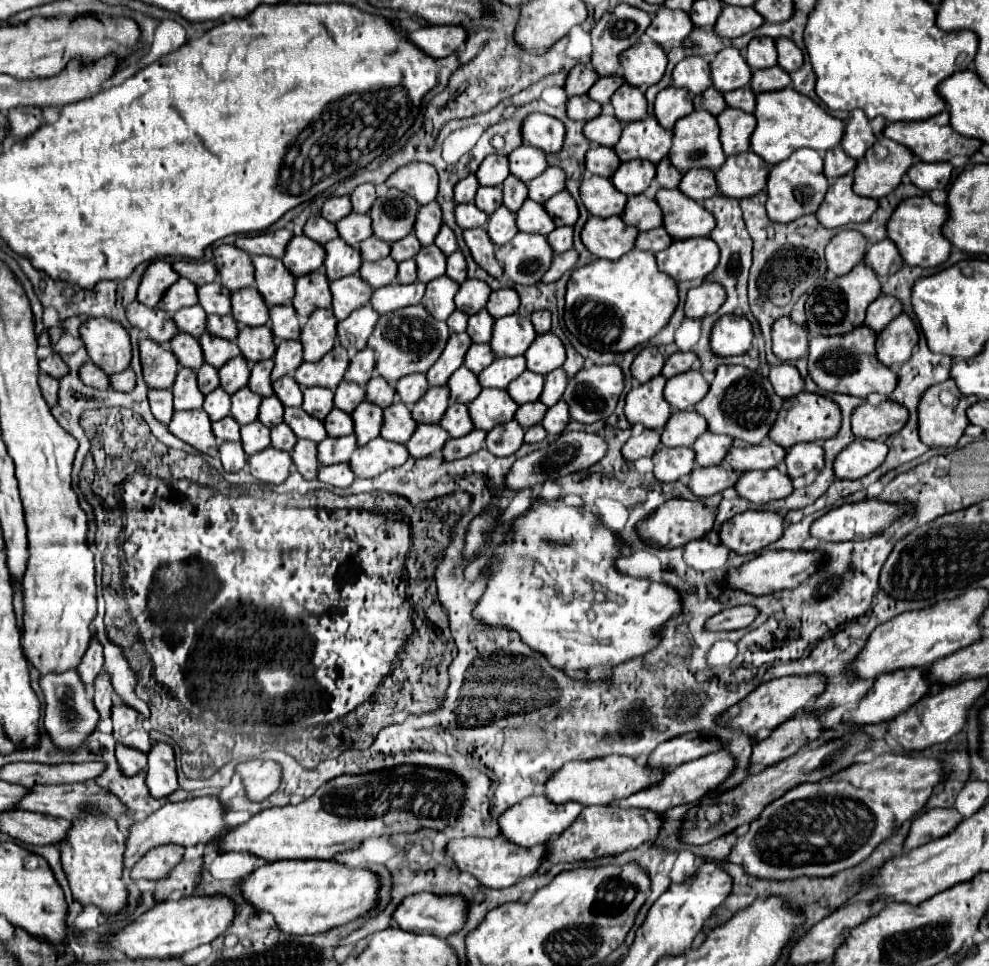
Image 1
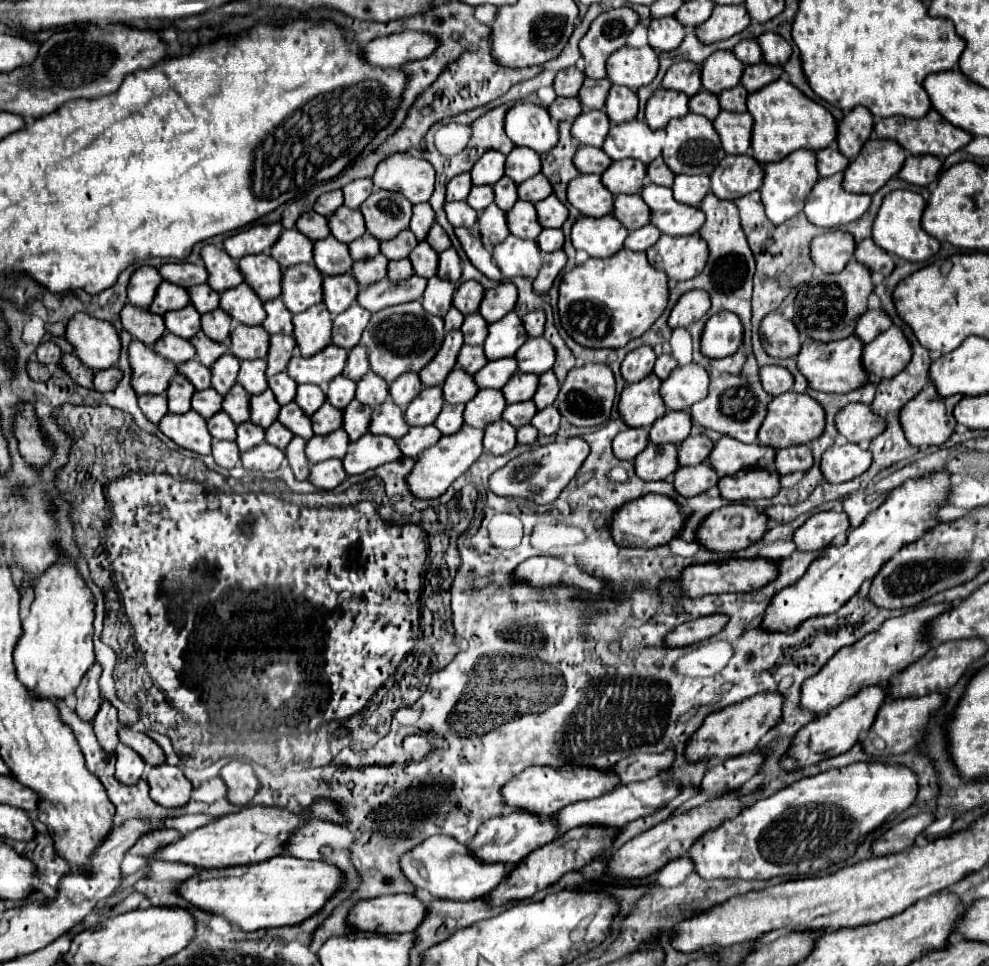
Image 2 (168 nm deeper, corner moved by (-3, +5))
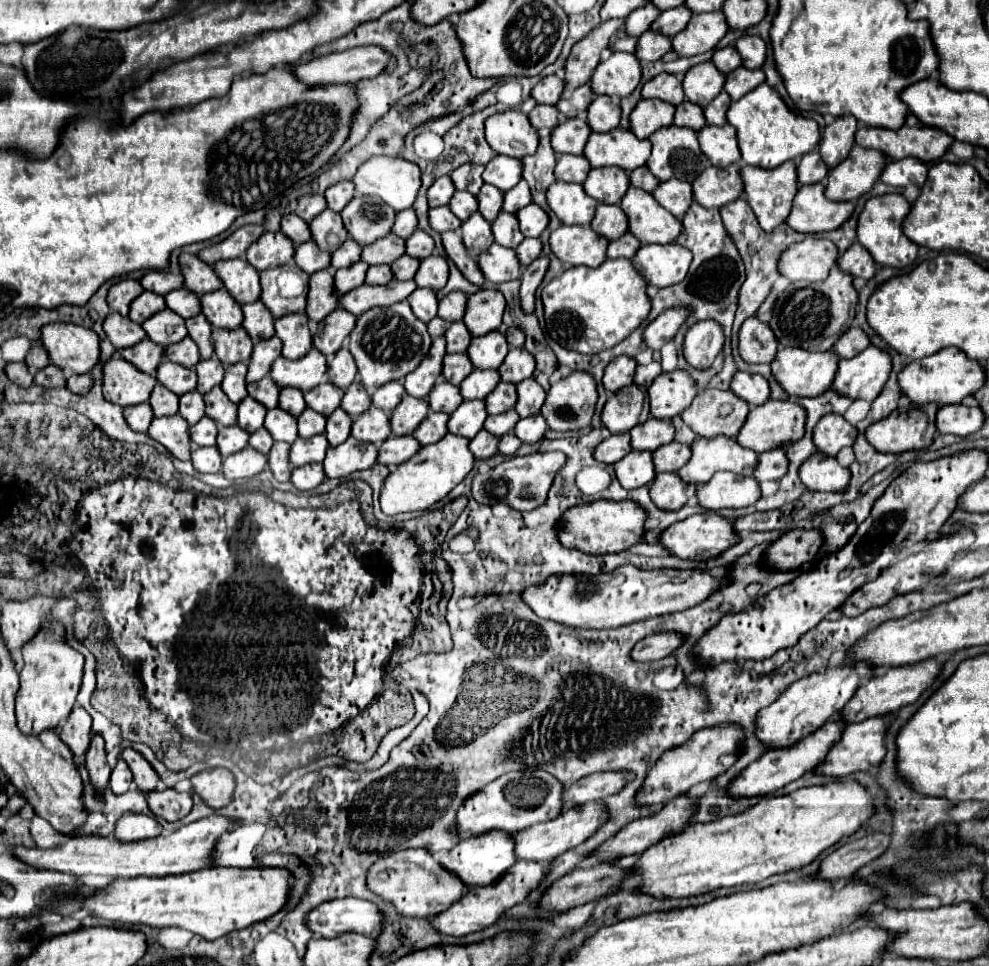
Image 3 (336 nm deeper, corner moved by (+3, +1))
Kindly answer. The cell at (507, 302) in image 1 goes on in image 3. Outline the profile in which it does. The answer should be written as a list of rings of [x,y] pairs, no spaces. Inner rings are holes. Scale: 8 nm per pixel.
[[[484,288],[468,296],[466,314],[462,320],[472,336],[484,336],[502,324],[504,308],[506,308],[506,300],[502,292]]]

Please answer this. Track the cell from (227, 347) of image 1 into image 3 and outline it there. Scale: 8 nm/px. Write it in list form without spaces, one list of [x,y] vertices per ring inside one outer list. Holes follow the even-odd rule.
[[[186,336],[182,342],[168,346],[164,352],[164,358],[170,362],[176,362],[176,364],[182,364],[186,368],[194,368],[200,362],[200,350],[198,350],[196,342],[190,336]]]

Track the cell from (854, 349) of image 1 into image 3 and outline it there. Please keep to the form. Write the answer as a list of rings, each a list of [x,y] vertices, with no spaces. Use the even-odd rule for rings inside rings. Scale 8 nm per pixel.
[[[782,348],[772,362],[772,374],[792,396],[818,396],[830,390],[840,356],[828,352],[808,352],[802,348]]]

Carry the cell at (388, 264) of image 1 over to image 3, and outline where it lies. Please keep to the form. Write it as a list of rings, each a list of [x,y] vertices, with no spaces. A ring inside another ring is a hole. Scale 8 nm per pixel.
[[[358,262],[358,264],[354,264],[354,266],[336,270],[336,276],[334,276],[336,290],[338,290],[340,294],[346,294],[346,292],[362,286],[364,280],[366,280],[368,268],[370,268],[370,266],[368,266],[366,262]]]

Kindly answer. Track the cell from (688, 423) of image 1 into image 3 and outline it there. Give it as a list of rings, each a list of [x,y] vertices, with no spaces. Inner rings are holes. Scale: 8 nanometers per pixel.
[[[650,416],[644,424],[638,424],[630,430],[632,448],[654,452],[656,448],[672,442],[674,434],[676,434],[676,430],[674,430],[672,420],[658,420],[658,418]]]

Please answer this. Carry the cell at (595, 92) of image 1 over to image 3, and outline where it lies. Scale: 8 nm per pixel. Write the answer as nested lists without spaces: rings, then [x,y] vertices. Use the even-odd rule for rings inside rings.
[[[584,84],[584,86],[578,86],[574,90],[564,92],[562,98],[560,98],[560,102],[556,106],[558,106],[558,110],[566,118],[576,118],[578,114],[582,114],[582,112],[588,110],[588,106],[590,106],[592,100],[594,100],[594,92],[592,92],[592,88],[588,84]]]

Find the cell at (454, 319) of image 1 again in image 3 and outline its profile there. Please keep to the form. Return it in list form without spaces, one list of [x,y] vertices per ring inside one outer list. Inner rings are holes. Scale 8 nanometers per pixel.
[[[436,316],[434,320],[430,320],[430,322],[428,322],[428,332],[430,332],[430,336],[432,336],[432,338],[444,336],[446,328],[448,328],[448,322],[446,322],[446,320],[442,320],[440,316]]]

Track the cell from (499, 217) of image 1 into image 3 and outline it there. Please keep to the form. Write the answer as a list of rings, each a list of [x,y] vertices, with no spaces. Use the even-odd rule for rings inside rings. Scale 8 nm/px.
[[[474,212],[466,222],[462,222],[460,228],[462,242],[470,254],[470,258],[478,258],[486,248],[494,244],[494,234],[492,234],[492,224],[482,218],[482,214]]]

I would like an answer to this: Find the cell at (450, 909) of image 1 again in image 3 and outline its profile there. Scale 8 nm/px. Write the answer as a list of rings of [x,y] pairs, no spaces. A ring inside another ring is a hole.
[[[340,898],[314,908],[308,914],[308,926],[320,938],[336,938],[346,932],[358,932],[376,940],[384,930],[384,914],[374,902]]]

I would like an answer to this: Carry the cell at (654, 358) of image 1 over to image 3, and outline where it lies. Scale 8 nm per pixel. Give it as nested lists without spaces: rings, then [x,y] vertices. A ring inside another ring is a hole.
[[[618,356],[616,360],[610,362],[610,366],[606,366],[604,372],[604,388],[606,390],[620,390],[624,386],[634,384],[634,374],[636,374],[636,360],[630,356]]]

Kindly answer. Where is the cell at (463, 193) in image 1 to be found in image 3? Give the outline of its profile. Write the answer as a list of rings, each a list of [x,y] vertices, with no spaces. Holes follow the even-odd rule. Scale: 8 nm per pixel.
[[[440,176],[428,190],[428,204],[434,208],[434,206],[446,206],[450,202],[450,198],[454,196],[456,188],[454,188],[454,182],[450,182],[452,178],[448,176]]]

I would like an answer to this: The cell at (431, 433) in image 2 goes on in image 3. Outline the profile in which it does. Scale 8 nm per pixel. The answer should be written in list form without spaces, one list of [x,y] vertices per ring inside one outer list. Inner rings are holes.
[[[390,436],[378,448],[378,462],[386,466],[398,466],[412,458],[422,444],[414,436]]]

